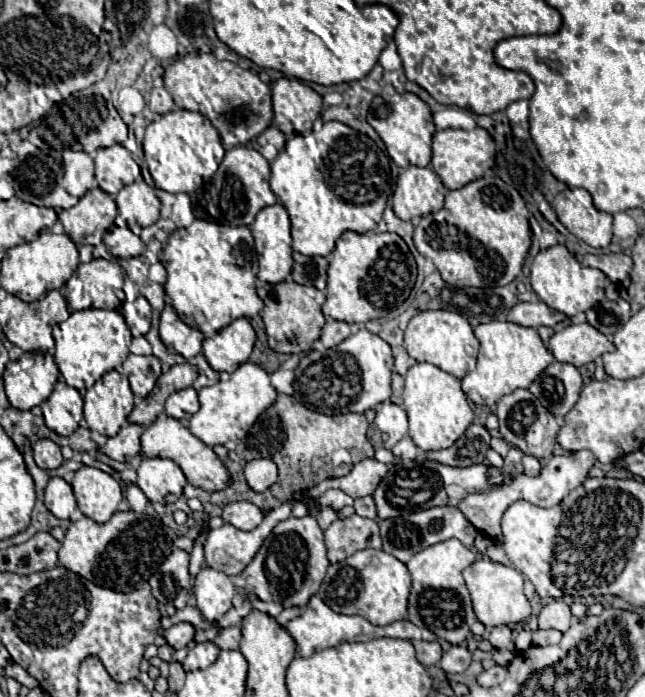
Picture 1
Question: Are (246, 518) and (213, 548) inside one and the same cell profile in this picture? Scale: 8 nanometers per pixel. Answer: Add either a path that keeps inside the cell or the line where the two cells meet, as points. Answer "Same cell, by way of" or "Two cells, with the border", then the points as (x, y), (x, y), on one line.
Two cells, with the border (223, 524), (229, 523), (240, 531), (251, 531), (262, 523), (265, 514)

